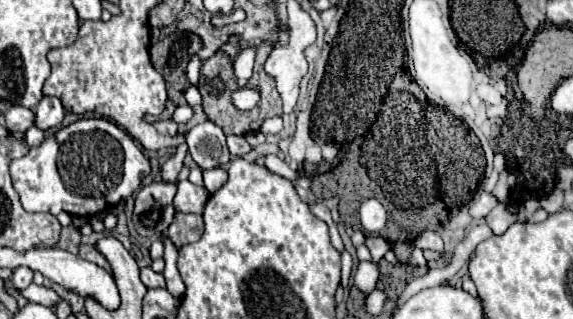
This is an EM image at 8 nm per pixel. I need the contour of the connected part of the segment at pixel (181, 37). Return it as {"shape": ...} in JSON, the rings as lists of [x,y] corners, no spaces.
{"shape":[[[175,32],[161,40],[161,44],[151,46],[151,62],[157,72],[163,70],[163,76],[167,80],[167,92],[169,100],[165,110],[157,116],[157,120],[171,118],[173,110],[185,102],[183,90],[189,88],[189,84],[179,84],[179,74],[185,72],[189,60],[193,54],[197,54],[203,48],[203,40],[193,32]]]}

